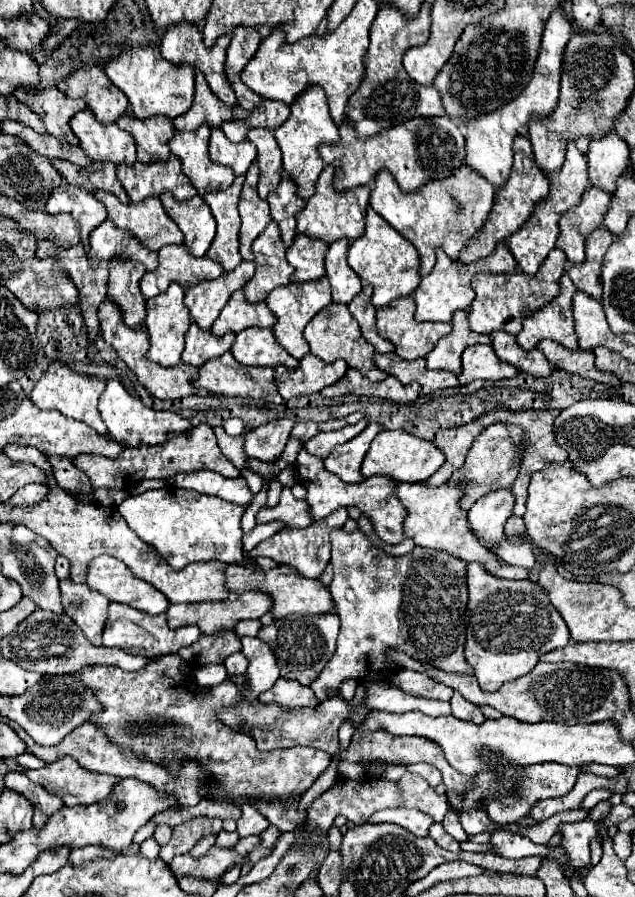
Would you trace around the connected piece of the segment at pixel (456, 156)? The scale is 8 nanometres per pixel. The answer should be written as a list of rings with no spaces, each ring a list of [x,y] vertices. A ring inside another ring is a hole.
[[[416,117],[396,127],[390,127],[370,139],[358,139],[350,129],[352,129],[350,123],[344,121],[338,127],[340,143],[330,147],[322,145],[318,149],[324,163],[336,169],[334,173],[336,191],[348,191],[354,187],[372,185],[376,175],[386,169],[392,173],[392,177],[396,179],[402,191],[414,193],[428,181],[446,179],[464,163],[466,157],[464,135],[458,129],[458,125],[448,117]]]

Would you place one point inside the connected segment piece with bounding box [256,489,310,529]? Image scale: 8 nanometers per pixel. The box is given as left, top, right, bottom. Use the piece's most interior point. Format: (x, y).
(293, 512)

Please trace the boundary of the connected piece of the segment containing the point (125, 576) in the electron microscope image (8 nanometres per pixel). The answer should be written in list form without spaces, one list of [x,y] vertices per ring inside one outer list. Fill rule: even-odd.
[[[114,557],[92,559],[86,575],[86,585],[92,591],[106,595],[110,601],[130,605],[150,615],[160,615],[170,605],[170,601],[164,599],[156,587],[136,579],[128,567]]]

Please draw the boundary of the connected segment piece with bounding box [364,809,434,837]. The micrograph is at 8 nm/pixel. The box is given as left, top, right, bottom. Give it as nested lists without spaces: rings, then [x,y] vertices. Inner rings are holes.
[[[382,809],[382,811],[376,811],[374,815],[370,815],[364,823],[396,823],[414,835],[426,837],[428,827],[434,821],[430,815],[426,815],[418,809]]]

